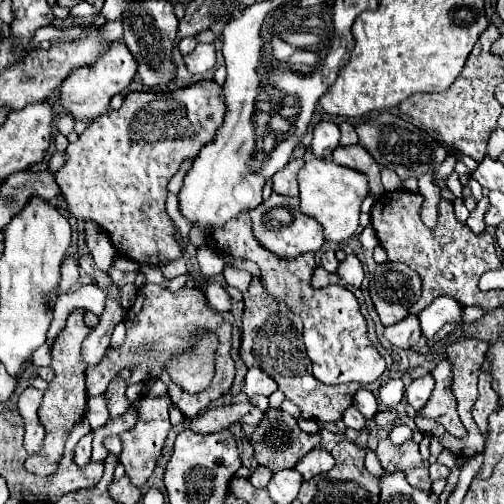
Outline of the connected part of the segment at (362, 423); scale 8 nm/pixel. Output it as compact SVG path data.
M351 406L351 408L347 410L347 414L343 414L343 422L345 422L347 428L355 428L355 430L363 430L363 428L367 426L365 416L363 416L355 406Z

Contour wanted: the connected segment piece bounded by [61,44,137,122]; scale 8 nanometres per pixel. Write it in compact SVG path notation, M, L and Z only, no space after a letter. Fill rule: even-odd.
M111 44L111 50L107 50L97 64L73 70L73 74L65 78L65 82L61 84L61 106L69 116L73 116L75 122L93 122L97 116L109 112L111 98L123 92L135 74L137 62L133 62L129 48L125 44Z

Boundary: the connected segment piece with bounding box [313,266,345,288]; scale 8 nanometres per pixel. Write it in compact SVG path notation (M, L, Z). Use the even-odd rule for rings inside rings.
M317 266L317 268L315 268L315 274L313 274L313 286L315 286L315 288L323 288L323 286L329 286L329 284L339 284L339 286L343 286L345 282L343 282L337 274L329 274L323 266Z

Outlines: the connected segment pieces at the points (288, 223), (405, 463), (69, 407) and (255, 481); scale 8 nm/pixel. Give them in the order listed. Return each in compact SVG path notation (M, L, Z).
M271 194L265 202L261 202L261 206L249 210L249 216L253 222L253 236L265 250L273 252L277 258L293 260L305 252L317 252L323 244L321 226L317 226L313 218L305 218L297 210L297 204L299 204L299 198Z
M387 438L379 442L377 446L377 456L381 466L387 468L401 468L407 476L407 482L419 490L431 490L431 478L429 470L423 464L419 444L413 440L403 442L401 446L393 446Z
M75 312L75 316L73 314L69 316L65 330L61 330L59 336L53 342L53 348L51 348L51 368L55 372L55 378L49 382L49 388L43 392L43 402L39 406L39 418L41 418L41 424L45 426L43 448L41 448L41 454L33 454L25 462L25 468L29 472L33 472L33 474L49 476L57 468L69 430L83 418L83 414L87 410L85 362L81 360L81 352L79 350L81 350L81 342L87 338L89 332L91 332L91 328L85 326L83 314Z
M257 466L257 470L249 476L249 482L255 486L255 488L265 488L269 478L271 478L271 470L267 466Z

